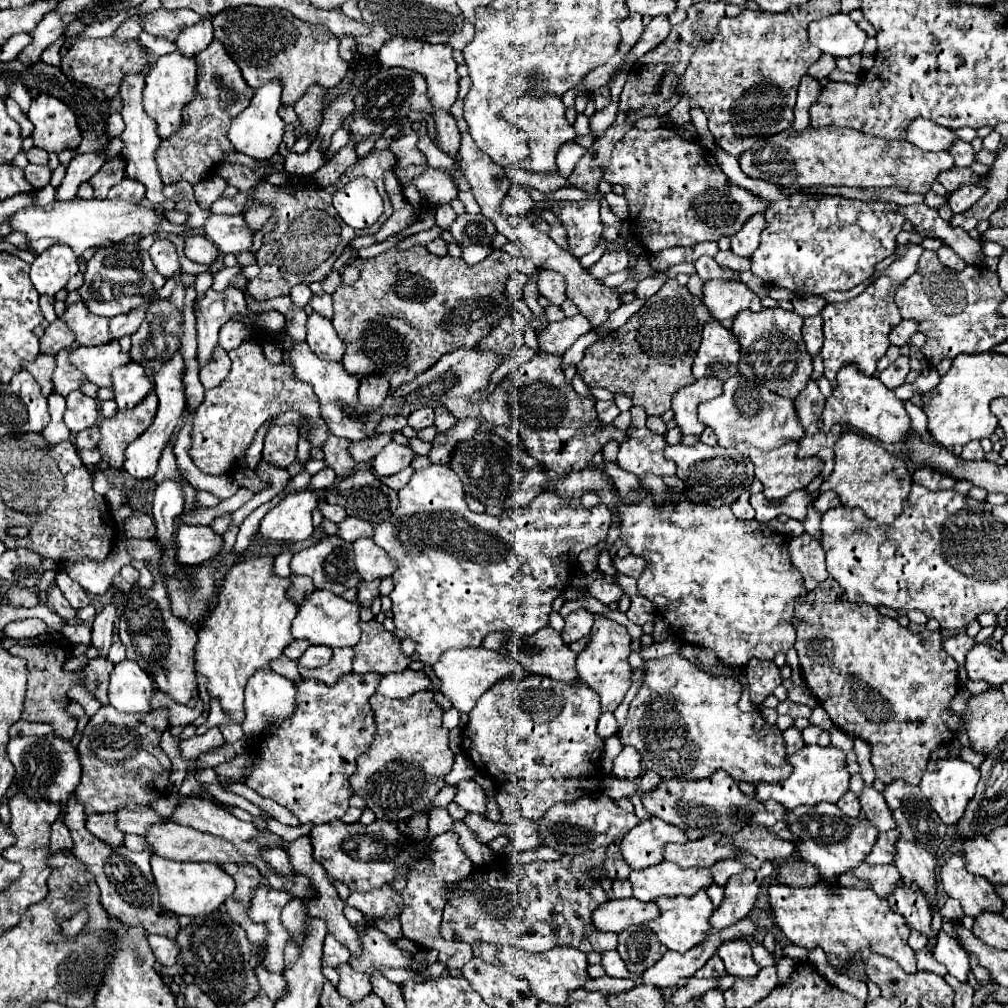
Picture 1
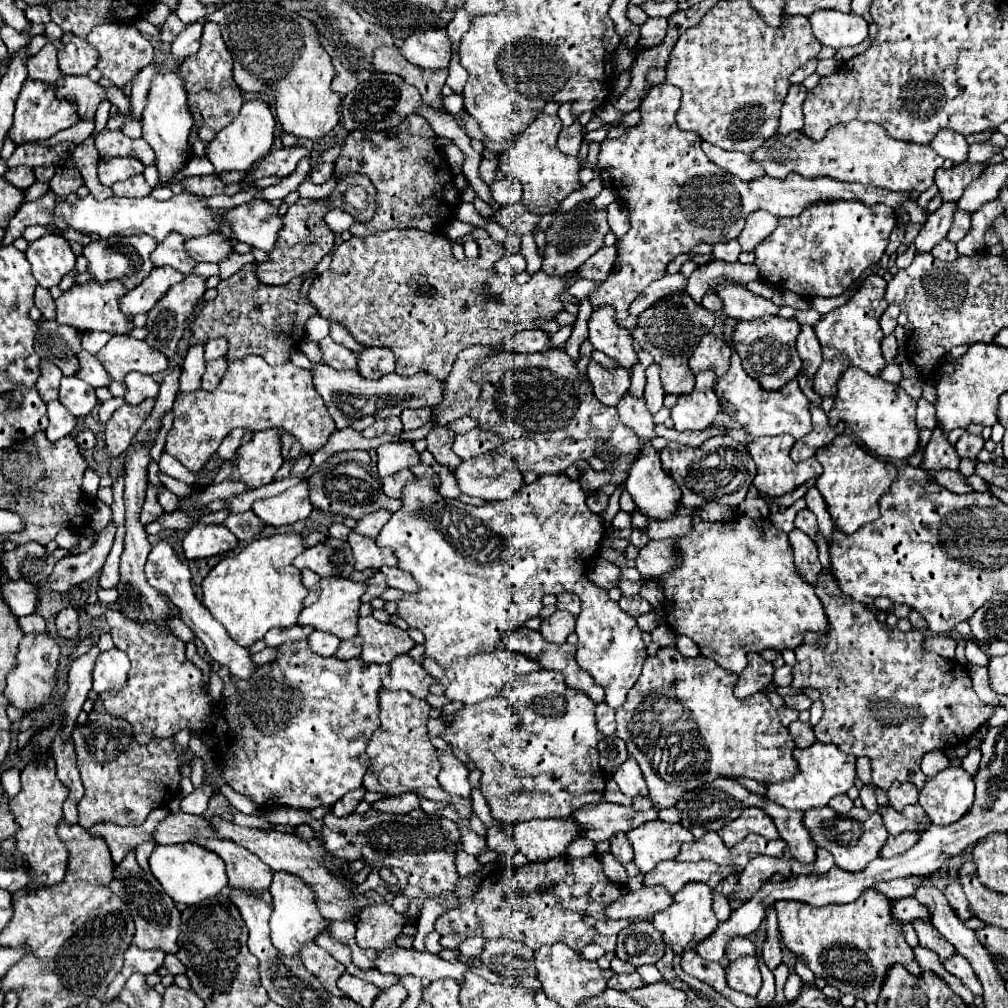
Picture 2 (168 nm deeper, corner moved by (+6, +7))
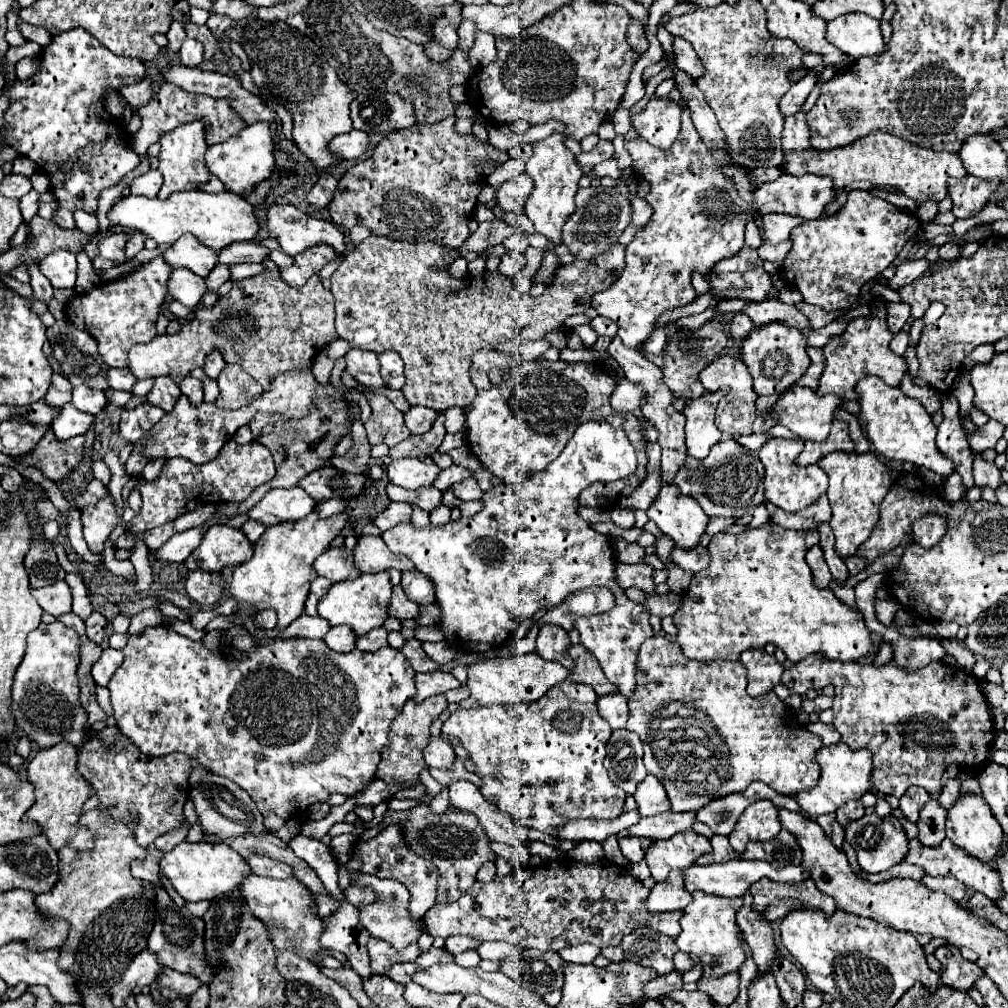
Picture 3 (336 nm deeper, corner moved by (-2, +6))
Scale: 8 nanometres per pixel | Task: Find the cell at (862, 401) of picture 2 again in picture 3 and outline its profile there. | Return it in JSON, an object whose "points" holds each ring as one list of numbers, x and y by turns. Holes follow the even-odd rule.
{"points":[[863,377,857,385,859,403,861,403,861,419,865,421,865,431,875,447,875,453,891,459,891,461,909,461,919,467,927,467,943,477,949,477,955,471,955,465,951,459,945,459,945,455,935,445,935,433,937,427,931,421,931,415,923,409,923,405,917,399,911,399,901,393,901,389,889,387,879,377]]}

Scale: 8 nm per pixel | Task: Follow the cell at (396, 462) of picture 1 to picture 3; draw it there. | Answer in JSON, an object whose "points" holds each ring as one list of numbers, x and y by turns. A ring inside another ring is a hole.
{"points":[[431,457,397,459,397,461,391,461,387,467,389,481,393,485,399,485,399,487,411,489,411,491,433,485,433,481,439,477,439,473,441,473,441,469,431,461]]}

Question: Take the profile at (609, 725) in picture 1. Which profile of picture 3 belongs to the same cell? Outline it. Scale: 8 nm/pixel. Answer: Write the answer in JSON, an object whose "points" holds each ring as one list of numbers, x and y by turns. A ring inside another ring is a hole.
{"points":[[619,693,599,697,597,711,611,725,611,729,623,729,627,723,627,715,629,715,627,699,623,699,623,695,619,695]]}

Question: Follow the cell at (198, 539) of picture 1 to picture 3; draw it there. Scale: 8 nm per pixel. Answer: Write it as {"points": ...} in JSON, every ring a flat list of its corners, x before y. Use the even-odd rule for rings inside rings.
{"points":[[213,525,203,543,183,561,183,567,189,571,223,571,225,567,241,565,253,557,253,543,245,537,241,529,229,525]]}

